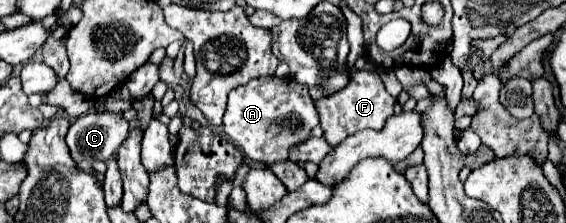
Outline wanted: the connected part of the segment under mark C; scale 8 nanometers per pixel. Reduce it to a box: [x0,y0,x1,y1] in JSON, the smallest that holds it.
[66,112,128,162]

